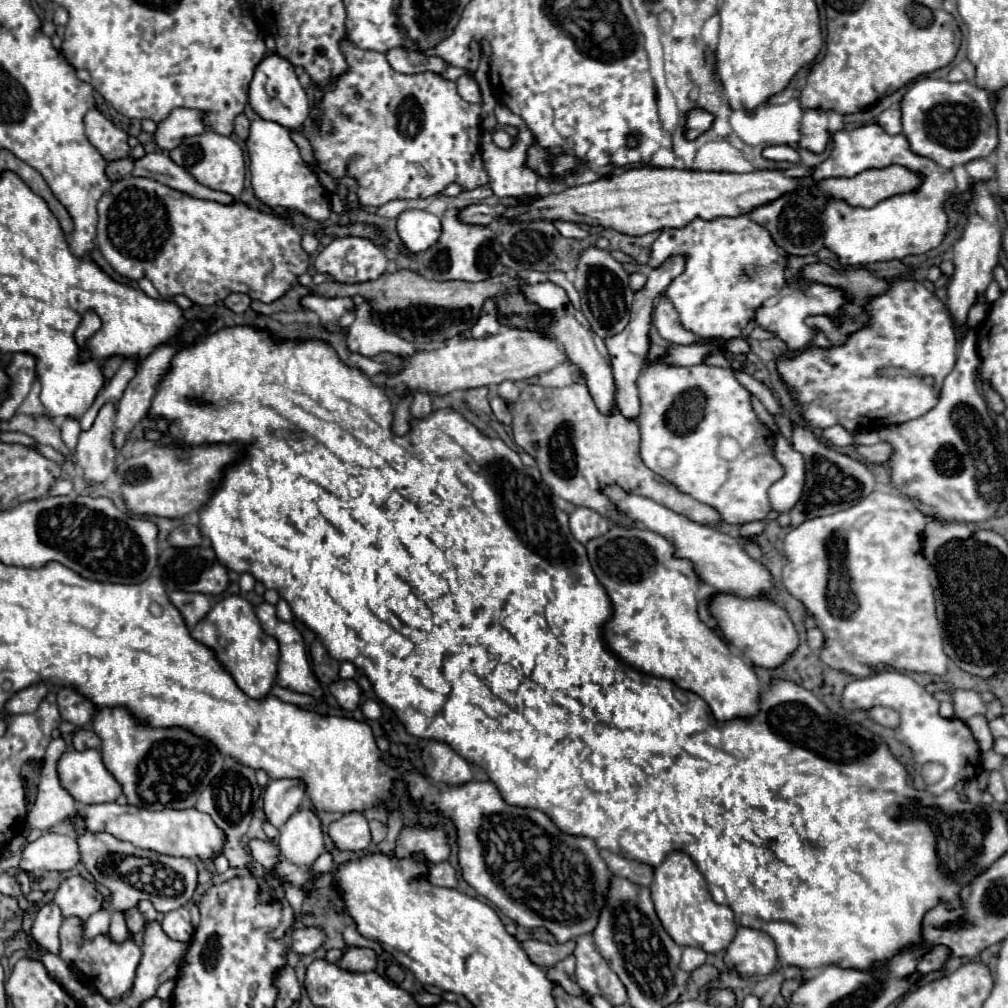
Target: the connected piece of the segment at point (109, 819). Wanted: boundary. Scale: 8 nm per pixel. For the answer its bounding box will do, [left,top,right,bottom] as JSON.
[70,801,224,859]

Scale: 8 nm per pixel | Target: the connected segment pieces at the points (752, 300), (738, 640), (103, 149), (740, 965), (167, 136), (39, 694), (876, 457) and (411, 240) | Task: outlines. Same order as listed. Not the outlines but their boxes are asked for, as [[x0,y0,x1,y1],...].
[[648,215,786,335],[710,593,798,667],[84,107,130,159],[724,927,776,975],[154,109,206,151],[6,683,48,715],[856,441,892,463],[396,209,440,253]]

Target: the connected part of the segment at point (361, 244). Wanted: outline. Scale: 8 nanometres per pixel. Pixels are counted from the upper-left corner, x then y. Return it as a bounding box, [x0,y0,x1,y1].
[316,237,388,283]

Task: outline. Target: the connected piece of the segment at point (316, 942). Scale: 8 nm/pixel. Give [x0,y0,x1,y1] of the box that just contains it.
[290,927,326,953]

